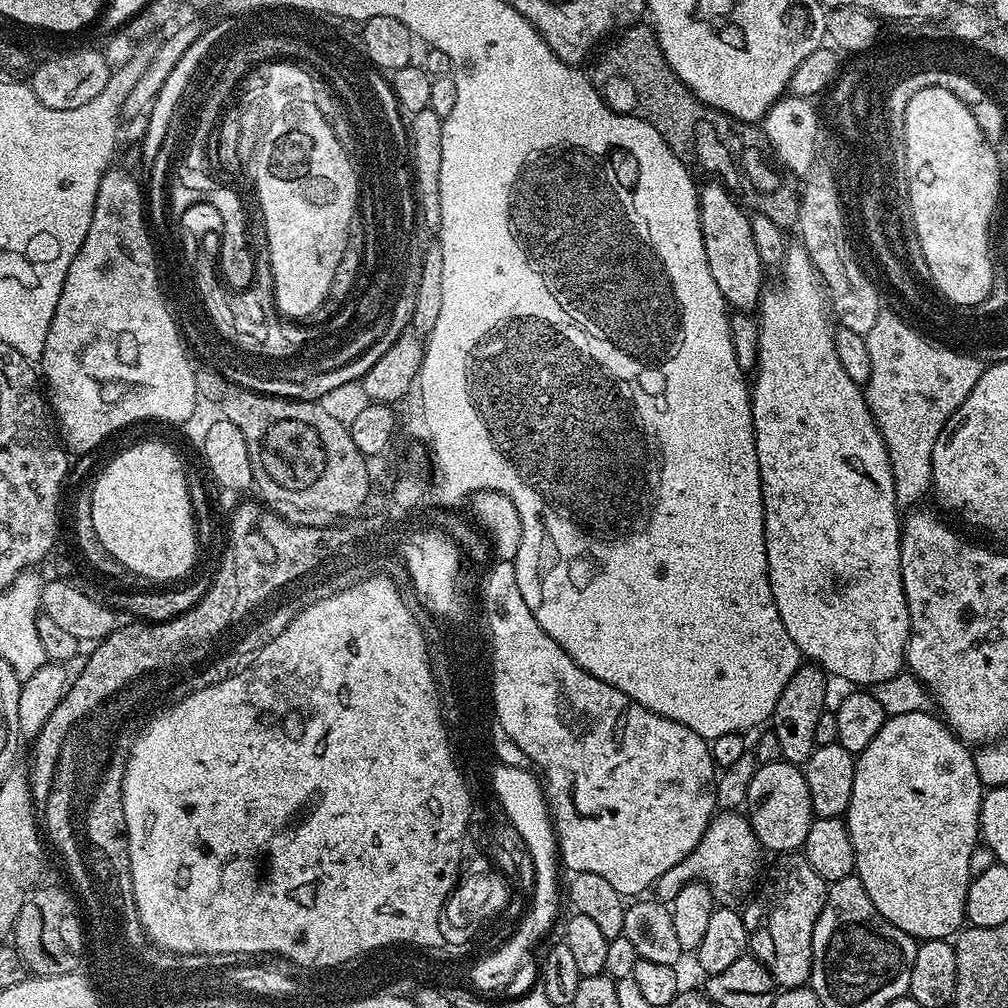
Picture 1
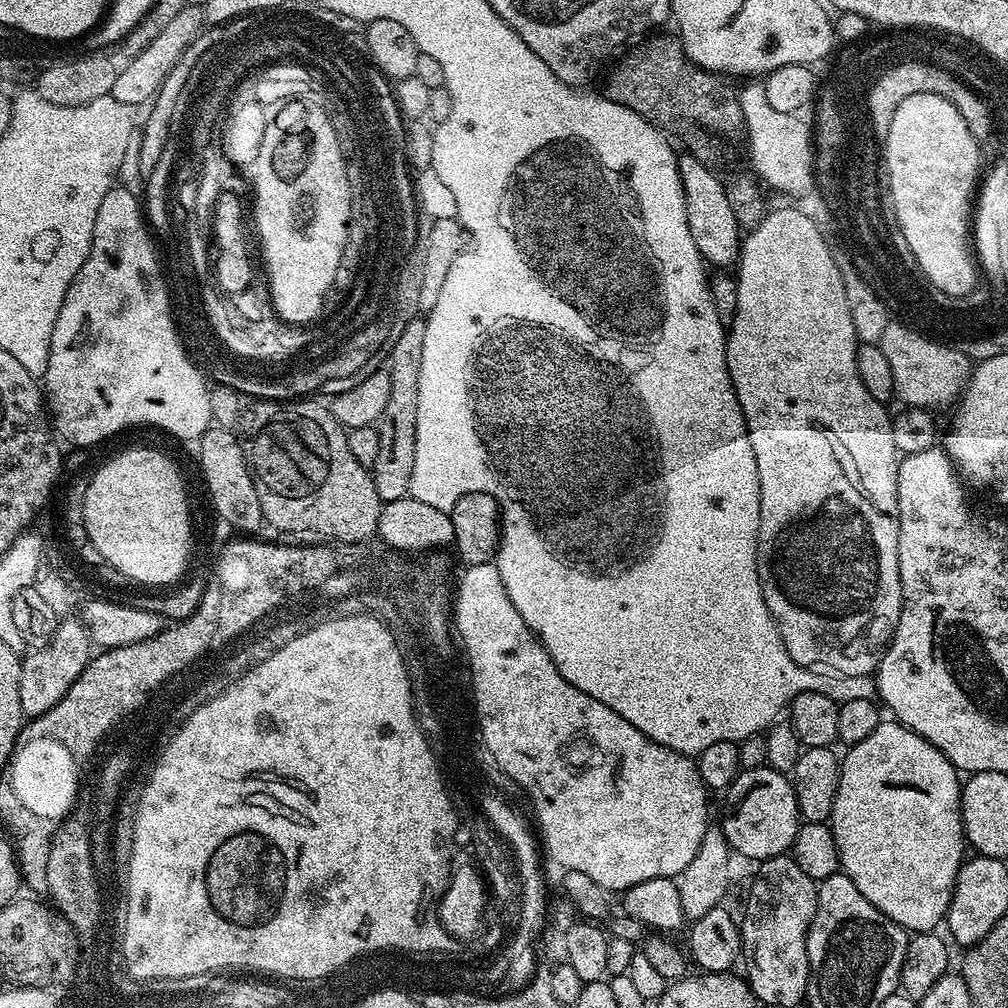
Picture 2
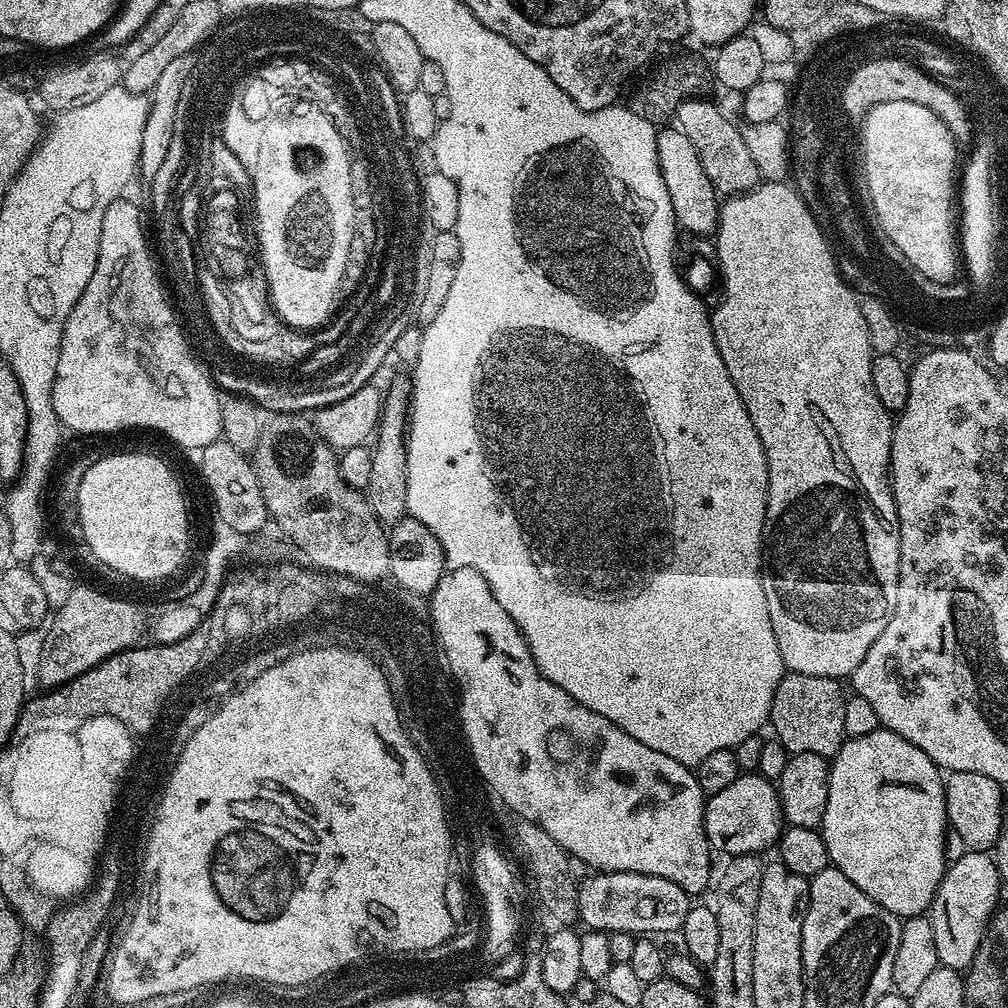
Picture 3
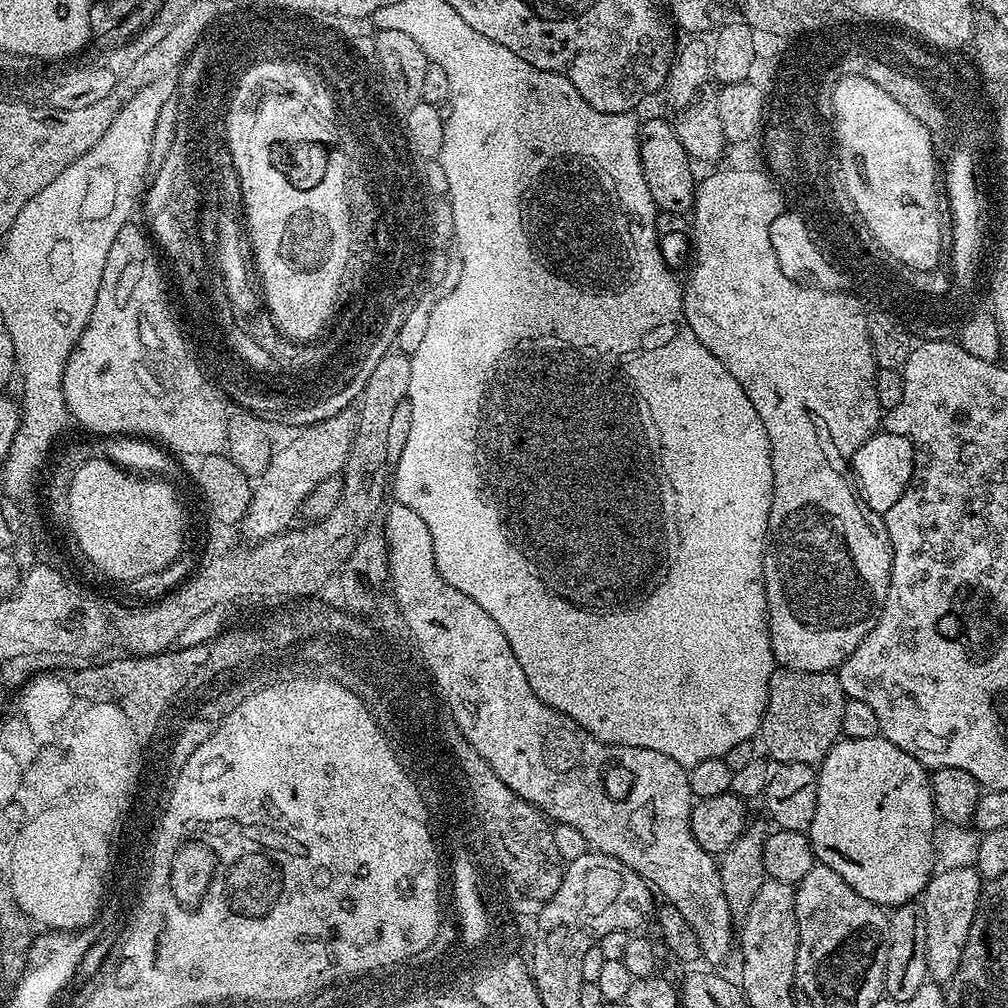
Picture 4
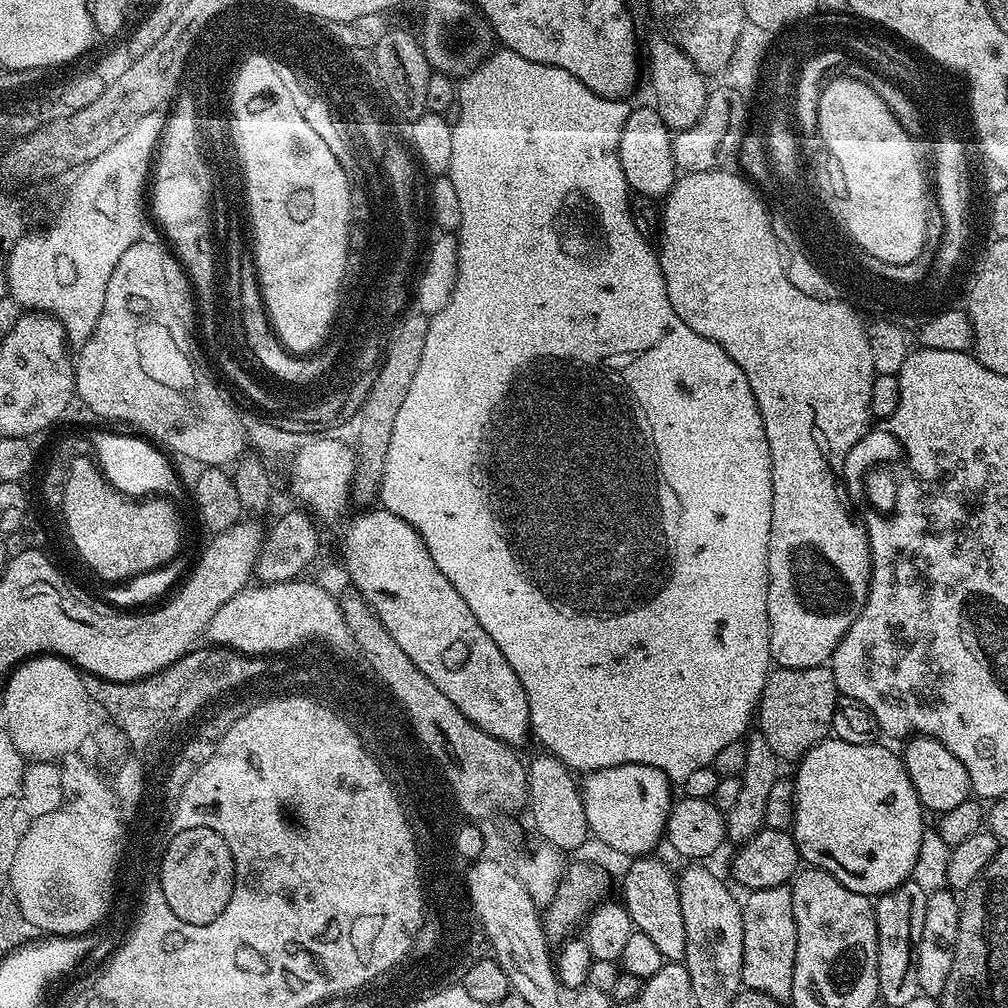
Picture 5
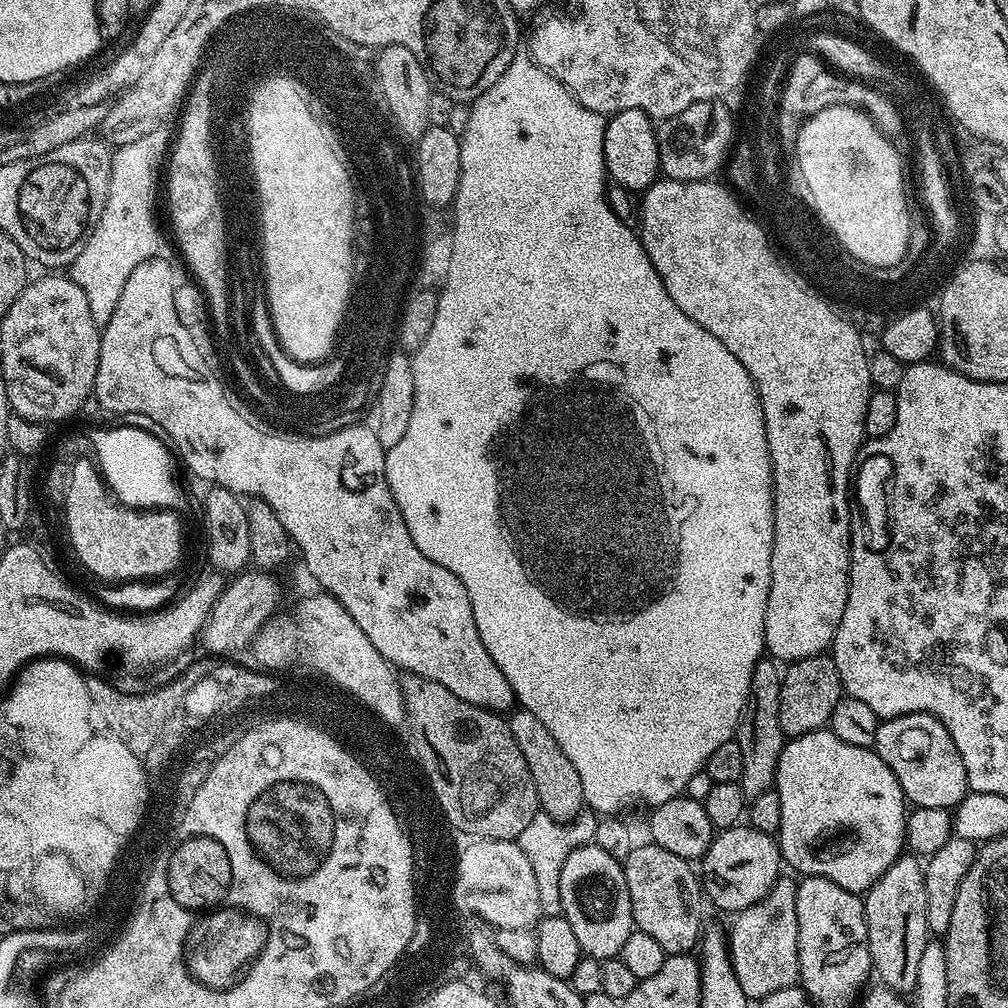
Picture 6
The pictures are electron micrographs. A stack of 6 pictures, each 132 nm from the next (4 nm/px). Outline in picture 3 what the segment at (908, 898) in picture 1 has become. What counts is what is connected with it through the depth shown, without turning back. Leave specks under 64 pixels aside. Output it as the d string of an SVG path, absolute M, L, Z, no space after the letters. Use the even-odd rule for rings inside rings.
M881 726L875 728L870 734L862 734L862 738L845 739L840 751L831 761L828 777L830 778L830 794L826 798L826 814L822 818L819 831L826 842L831 867L840 868L842 874L846 874L846 878L850 878L850 882L854 882L854 886L858 886L858 890L862 890L862 894L866 894L874 902L878 902L878 906L882 906L895 916L907 918L927 913L946 869L944 865L944 836L940 832L947 833L950 828L946 814L945 777L942 775L941 769L937 768L936 763L922 750L918 750L918 746L906 742L906 738L902 738L891 732L889 728Z

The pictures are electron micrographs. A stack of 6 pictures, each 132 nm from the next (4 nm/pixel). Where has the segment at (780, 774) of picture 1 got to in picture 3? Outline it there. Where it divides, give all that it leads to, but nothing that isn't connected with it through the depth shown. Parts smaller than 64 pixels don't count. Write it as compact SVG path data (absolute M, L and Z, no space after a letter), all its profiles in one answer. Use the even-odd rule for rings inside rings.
M742 774L726 790L707 797L704 805L704 837L713 853L725 852L725 857L764 854L780 839L782 817L777 785L759 774Z

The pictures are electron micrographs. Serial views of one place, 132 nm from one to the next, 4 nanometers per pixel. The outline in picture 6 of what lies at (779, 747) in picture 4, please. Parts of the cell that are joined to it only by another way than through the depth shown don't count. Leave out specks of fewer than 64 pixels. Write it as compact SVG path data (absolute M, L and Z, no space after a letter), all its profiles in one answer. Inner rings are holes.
M828 654L791 661L783 669L779 694L780 721L785 737L821 731L830 714L834 714L834 706L838 706L842 695L838 666Z

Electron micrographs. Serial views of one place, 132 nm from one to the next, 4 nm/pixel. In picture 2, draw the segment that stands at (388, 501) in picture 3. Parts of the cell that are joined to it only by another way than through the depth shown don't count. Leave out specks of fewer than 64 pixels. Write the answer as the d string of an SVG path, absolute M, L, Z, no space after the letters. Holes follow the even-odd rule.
M417 323L398 334L388 352L386 370L390 374L390 402L386 402L386 410L378 424L378 458L374 458L370 469L374 490L382 502L401 500L412 490L414 446L418 430L418 374L422 374L422 342L426 342L426 325Z

